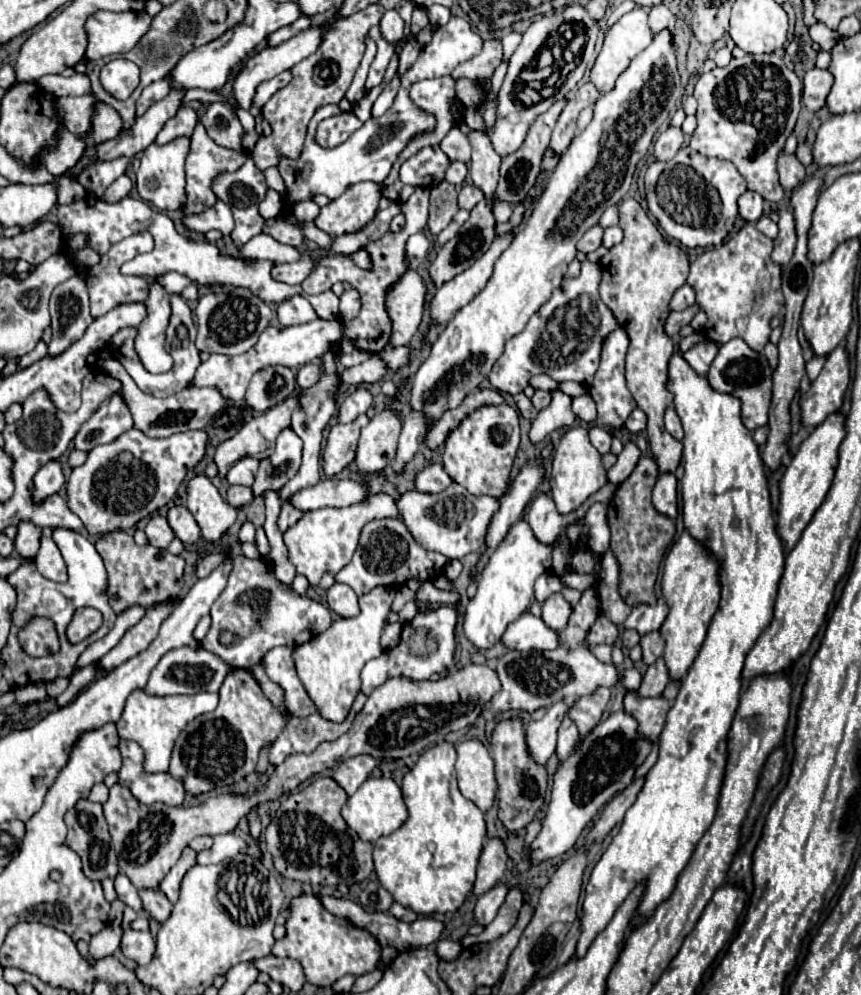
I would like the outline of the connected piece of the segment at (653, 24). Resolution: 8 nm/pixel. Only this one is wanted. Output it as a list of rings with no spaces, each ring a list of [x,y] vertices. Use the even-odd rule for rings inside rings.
[[[664,4],[654,6],[650,10],[650,28],[654,34],[660,32],[662,28],[674,28],[674,24],[676,24],[676,16]]]

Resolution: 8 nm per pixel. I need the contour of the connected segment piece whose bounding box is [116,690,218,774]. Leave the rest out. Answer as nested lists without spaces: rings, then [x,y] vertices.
[[[134,690],[128,700],[124,714],[116,722],[120,738],[128,738],[138,742],[146,752],[144,770],[150,774],[154,772],[168,772],[170,754],[174,750],[174,742],[180,736],[180,732],[200,714],[212,712],[218,706],[218,694],[204,692],[204,694],[192,694],[192,696],[168,696],[168,698],[152,698],[150,694],[144,694],[144,690]]]

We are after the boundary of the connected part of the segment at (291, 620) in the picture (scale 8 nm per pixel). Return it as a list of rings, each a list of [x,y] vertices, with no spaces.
[[[242,554],[234,558],[234,568],[228,586],[210,610],[212,626],[200,642],[206,650],[220,654],[236,668],[250,668],[276,646],[300,646],[302,642],[318,636],[332,624],[332,614],[320,602],[300,596],[292,586],[282,584],[268,562],[248,560]]]

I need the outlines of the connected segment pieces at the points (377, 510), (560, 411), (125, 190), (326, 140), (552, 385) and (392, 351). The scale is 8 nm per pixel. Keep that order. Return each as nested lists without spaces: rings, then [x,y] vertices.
[[[376,494],[372,502],[364,502],[364,506],[348,506],[348,508],[320,508],[314,512],[304,512],[304,518],[300,518],[294,526],[290,526],[284,532],[284,542],[288,546],[290,562],[296,566],[300,574],[308,578],[312,586],[320,582],[324,572],[336,574],[340,568],[344,568],[360,538],[360,530],[366,522],[374,518],[390,518],[398,514],[398,506],[392,496],[388,494]]]
[[[552,392],[550,406],[546,410],[540,410],[532,422],[530,440],[538,444],[540,440],[546,438],[546,434],[564,426],[572,426],[574,420],[576,420],[576,414],[572,412],[572,398],[566,396],[564,392]]]
[[[124,174],[124,176],[120,176],[120,178],[106,190],[106,194],[104,194],[102,200],[106,200],[106,202],[118,202],[118,200],[126,198],[126,196],[130,194],[130,190],[132,190],[132,180]]]
[[[350,112],[326,118],[318,126],[316,142],[320,146],[324,146],[324,148],[334,148],[340,142],[344,142],[352,132],[356,132],[360,126],[362,126],[362,122],[354,114],[350,114]]]
[[[538,374],[536,378],[532,378],[530,384],[532,384],[534,388],[540,388],[540,390],[560,390],[558,382],[552,380],[552,378],[548,378],[546,374]]]
[[[386,346],[382,352],[382,358],[388,362],[390,370],[398,370],[398,368],[404,368],[410,364],[412,360],[412,348],[410,346],[400,346],[400,348],[392,348],[392,346]]]

